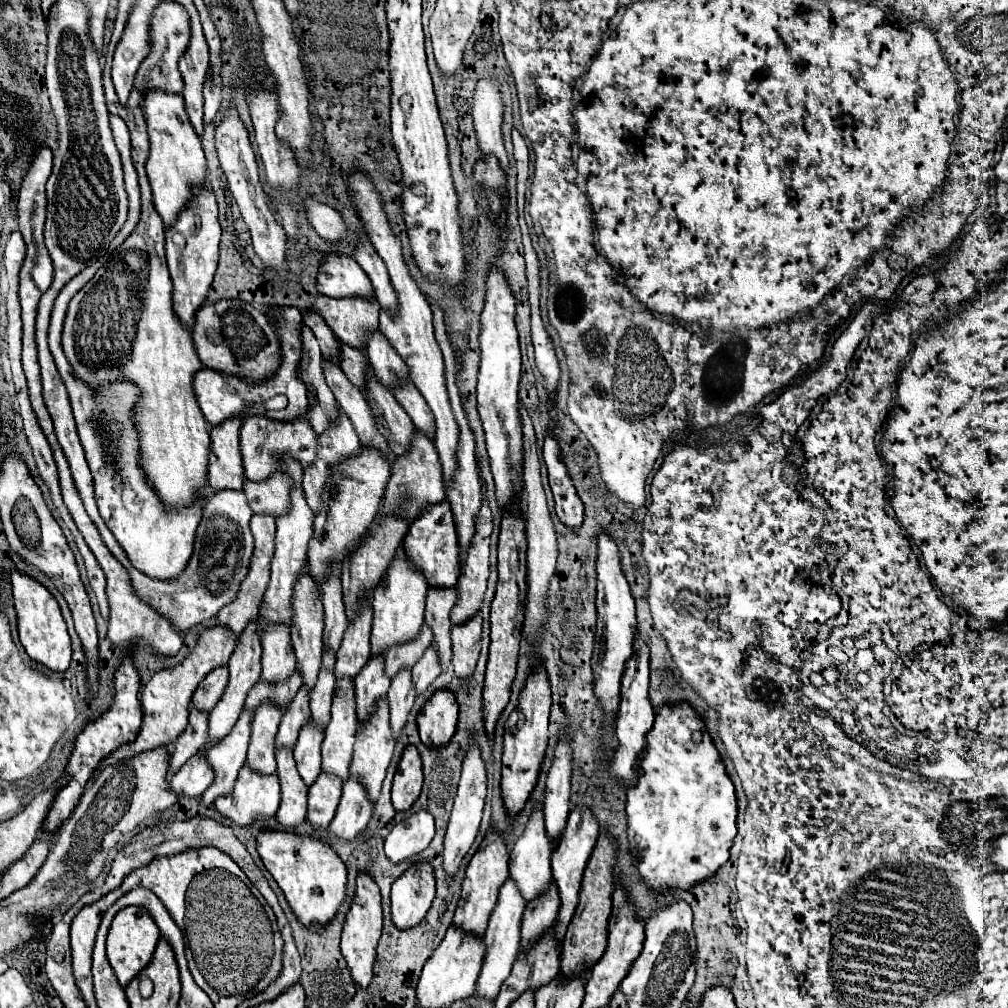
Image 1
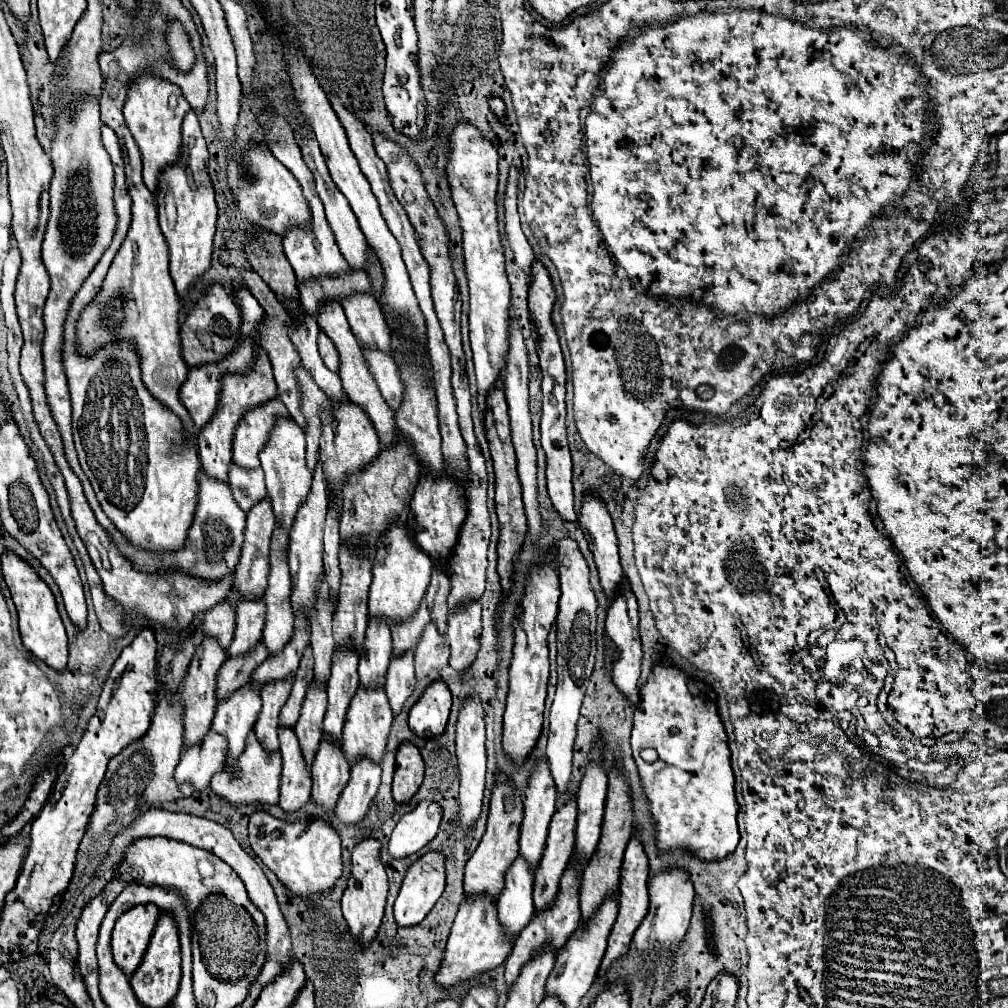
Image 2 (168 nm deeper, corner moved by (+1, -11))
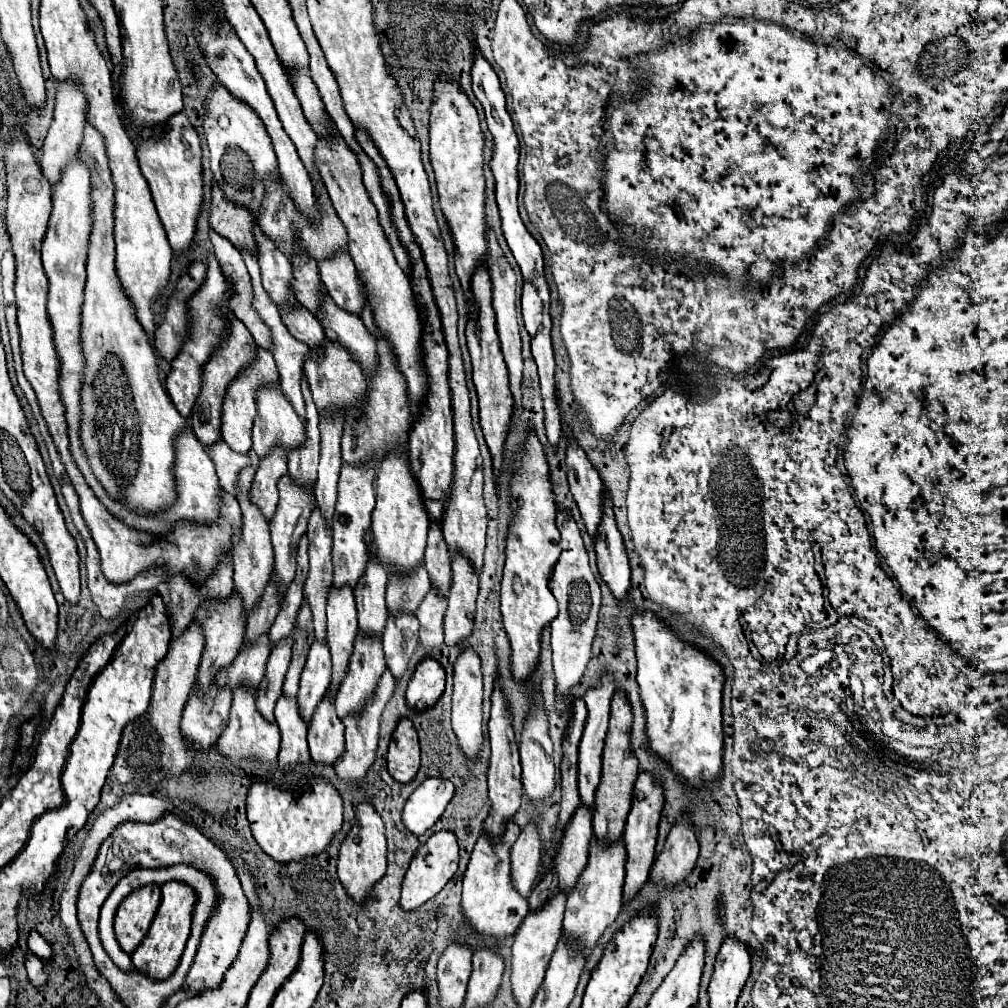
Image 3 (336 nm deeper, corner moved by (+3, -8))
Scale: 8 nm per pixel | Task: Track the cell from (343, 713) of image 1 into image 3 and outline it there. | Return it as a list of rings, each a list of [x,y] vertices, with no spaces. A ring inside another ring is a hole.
[[[333,587],[327,593],[327,643],[333,655],[333,681],[331,695],[337,693],[339,681],[347,671],[347,661],[351,657],[353,641],[359,631],[357,627],[357,609],[353,599],[353,587]]]

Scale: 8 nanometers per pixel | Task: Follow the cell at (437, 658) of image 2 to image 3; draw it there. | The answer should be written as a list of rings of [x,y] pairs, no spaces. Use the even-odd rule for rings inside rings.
[[[435,587],[429,589],[415,615],[421,623],[421,643],[427,647],[443,645],[443,617],[445,617],[447,601]]]

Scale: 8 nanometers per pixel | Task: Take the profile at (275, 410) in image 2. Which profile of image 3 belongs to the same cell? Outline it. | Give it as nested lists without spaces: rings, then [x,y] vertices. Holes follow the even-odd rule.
[[[257,347],[257,357],[255,361],[243,369],[239,373],[239,377],[235,377],[235,381],[231,381],[225,401],[223,401],[223,413],[221,413],[221,437],[223,441],[237,453],[247,453],[251,449],[251,427],[253,427],[253,419],[257,415],[257,405],[255,405],[255,391],[261,385],[267,383],[275,383],[279,379],[277,373],[277,365],[271,357],[271,351]]]

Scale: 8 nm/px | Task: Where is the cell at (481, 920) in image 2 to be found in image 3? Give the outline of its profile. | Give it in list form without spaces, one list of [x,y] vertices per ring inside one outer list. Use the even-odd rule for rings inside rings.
[[[507,821],[503,837],[497,839],[497,843],[487,837],[487,833],[481,833],[481,837],[475,843],[475,849],[471,853],[465,877],[463,877],[463,915],[469,921],[473,929],[477,929],[483,935],[493,935],[497,939],[505,939],[509,935],[515,935],[519,929],[523,917],[529,911],[527,899],[517,893],[517,889],[511,883],[511,847],[519,835],[519,825],[515,821]]]

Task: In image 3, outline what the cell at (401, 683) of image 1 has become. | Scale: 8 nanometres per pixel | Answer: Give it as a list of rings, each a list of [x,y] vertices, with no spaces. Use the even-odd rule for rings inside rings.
[[[393,613],[387,617],[387,625],[383,629],[383,651],[387,659],[387,667],[399,679],[409,663],[409,657],[419,643],[419,621],[413,613]]]

